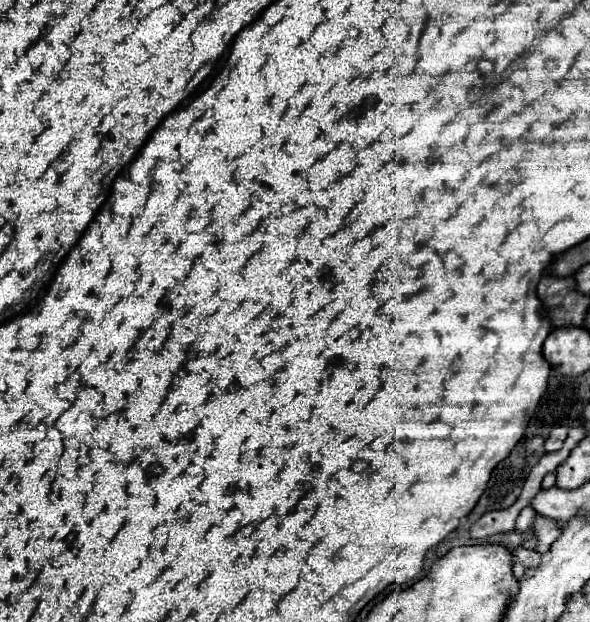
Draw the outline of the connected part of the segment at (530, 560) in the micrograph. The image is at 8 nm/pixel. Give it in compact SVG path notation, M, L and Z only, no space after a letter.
M520 546L520 548L514 552L514 556L516 556L516 560L518 560L524 568L534 568L534 566L540 564L540 554L538 554L536 550L526 550L526 548Z

